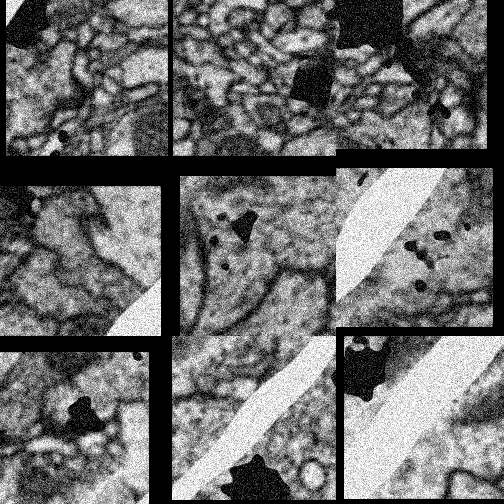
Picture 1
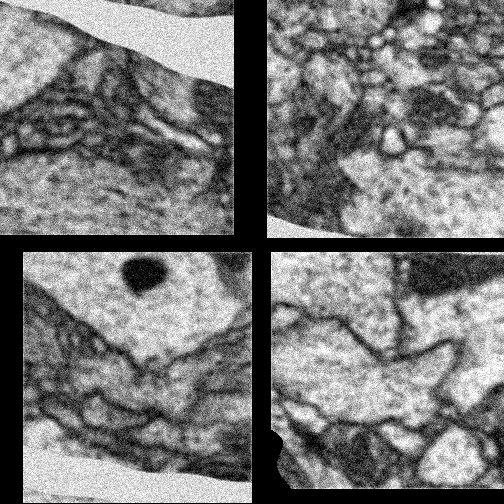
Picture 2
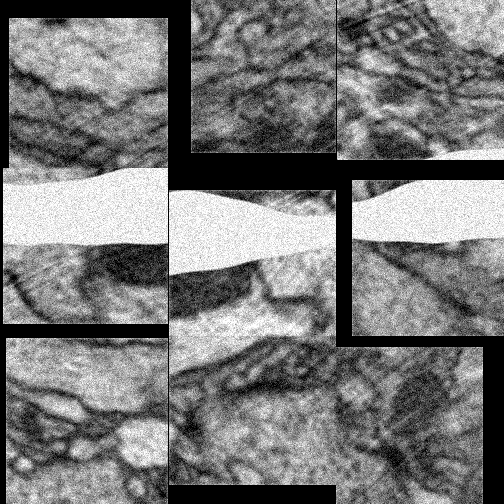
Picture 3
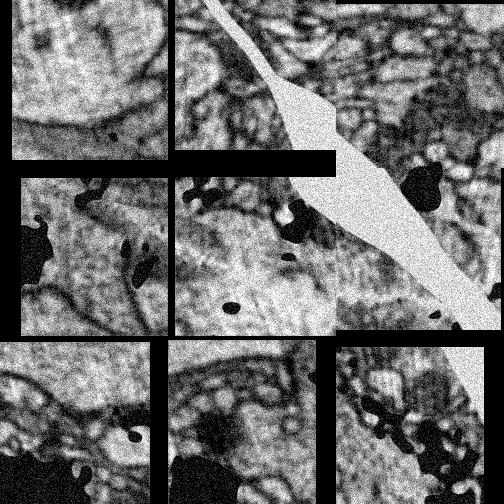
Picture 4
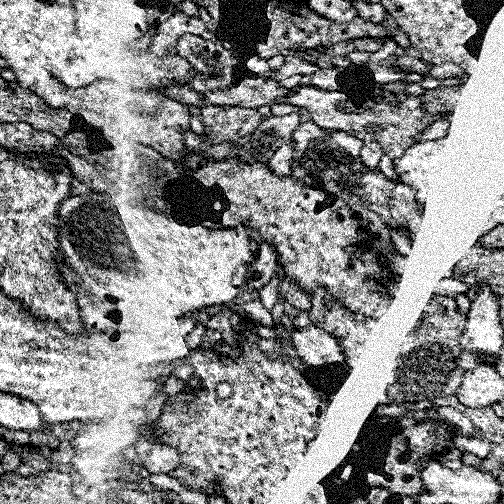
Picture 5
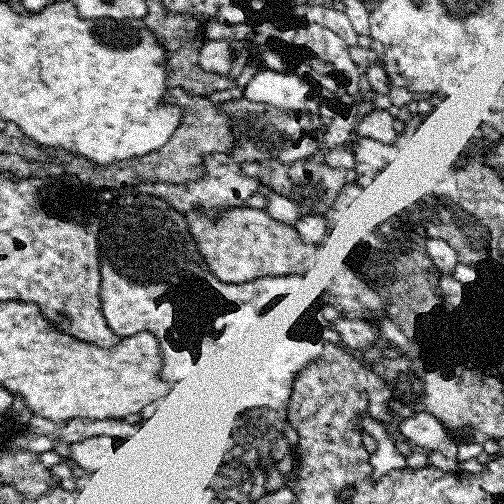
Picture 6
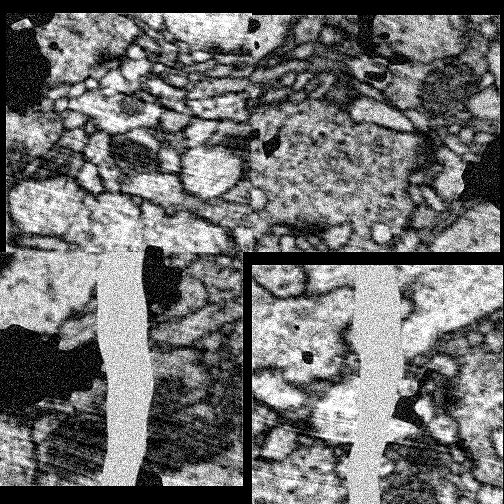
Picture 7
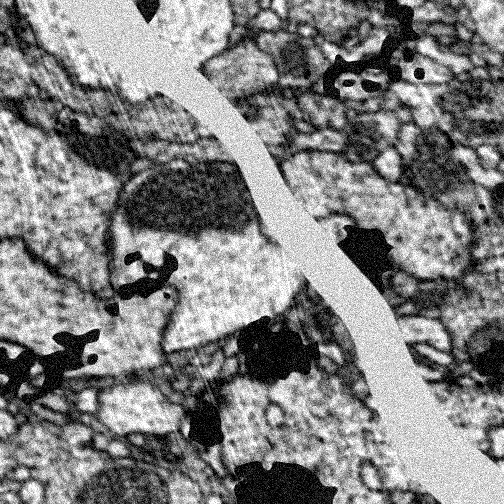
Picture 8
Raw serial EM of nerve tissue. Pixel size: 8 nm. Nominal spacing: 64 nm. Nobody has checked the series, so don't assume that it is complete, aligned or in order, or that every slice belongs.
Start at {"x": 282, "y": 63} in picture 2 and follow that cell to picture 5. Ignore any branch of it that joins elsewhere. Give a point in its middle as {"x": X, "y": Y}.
{"x": 165, "y": 43}

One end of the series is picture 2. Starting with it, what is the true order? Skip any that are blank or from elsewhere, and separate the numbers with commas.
2, 7, 3, 5, 8, 4, 1, 6

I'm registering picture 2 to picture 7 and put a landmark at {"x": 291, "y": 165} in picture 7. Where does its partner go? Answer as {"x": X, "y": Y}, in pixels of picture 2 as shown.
{"x": 70, "y": 215}

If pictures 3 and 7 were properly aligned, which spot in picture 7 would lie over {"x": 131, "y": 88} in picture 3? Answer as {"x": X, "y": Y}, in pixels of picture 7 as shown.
{"x": 66, "y": 319}

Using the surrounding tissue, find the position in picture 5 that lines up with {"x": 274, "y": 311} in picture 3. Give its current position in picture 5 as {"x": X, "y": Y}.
{"x": 209, "y": 236}

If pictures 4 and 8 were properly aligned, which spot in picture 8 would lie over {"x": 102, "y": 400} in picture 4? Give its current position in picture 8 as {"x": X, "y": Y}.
{"x": 102, "y": 367}

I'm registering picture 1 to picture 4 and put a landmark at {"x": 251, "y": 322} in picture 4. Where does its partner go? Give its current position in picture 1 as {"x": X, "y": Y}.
{"x": 402, "y": 476}

